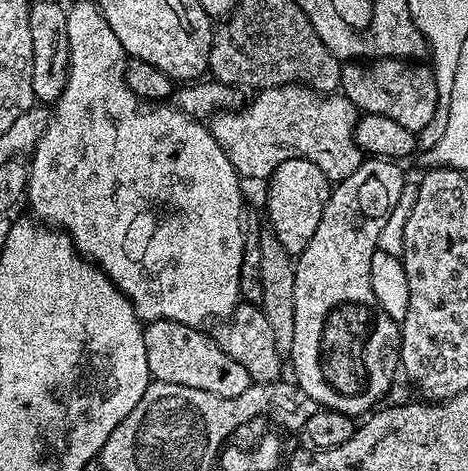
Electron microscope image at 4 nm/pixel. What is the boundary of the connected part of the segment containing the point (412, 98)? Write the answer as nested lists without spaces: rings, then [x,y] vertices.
[[[374,59],[349,61],[341,68],[340,94],[350,99],[358,112],[391,117],[403,129],[418,133],[435,117],[437,86],[432,70],[417,61],[404,59]]]

